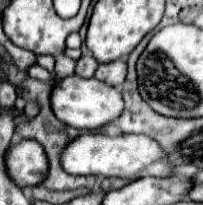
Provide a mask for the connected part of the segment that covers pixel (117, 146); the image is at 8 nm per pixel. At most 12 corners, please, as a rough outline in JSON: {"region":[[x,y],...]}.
{"region":[[80,134],[60,154],[68,174],[172,176],[144,134]]}

